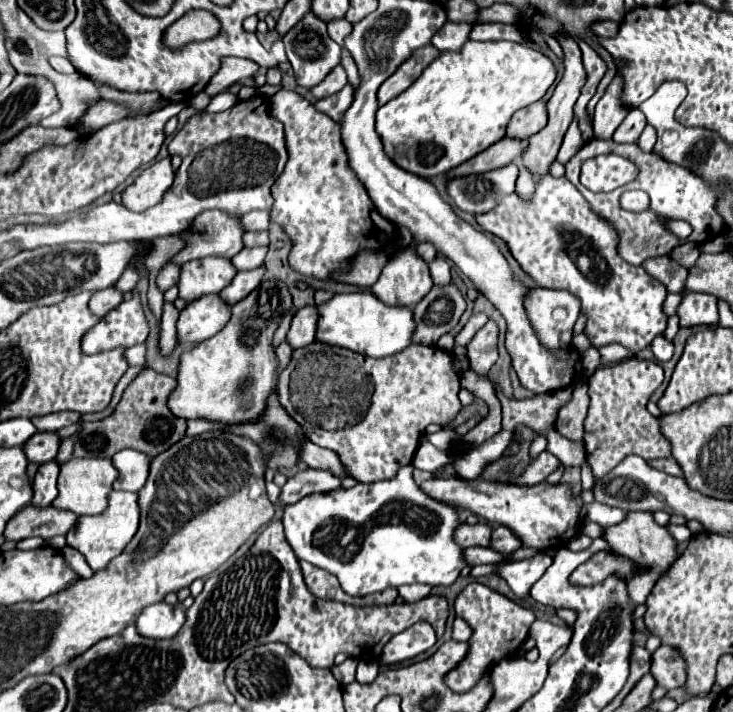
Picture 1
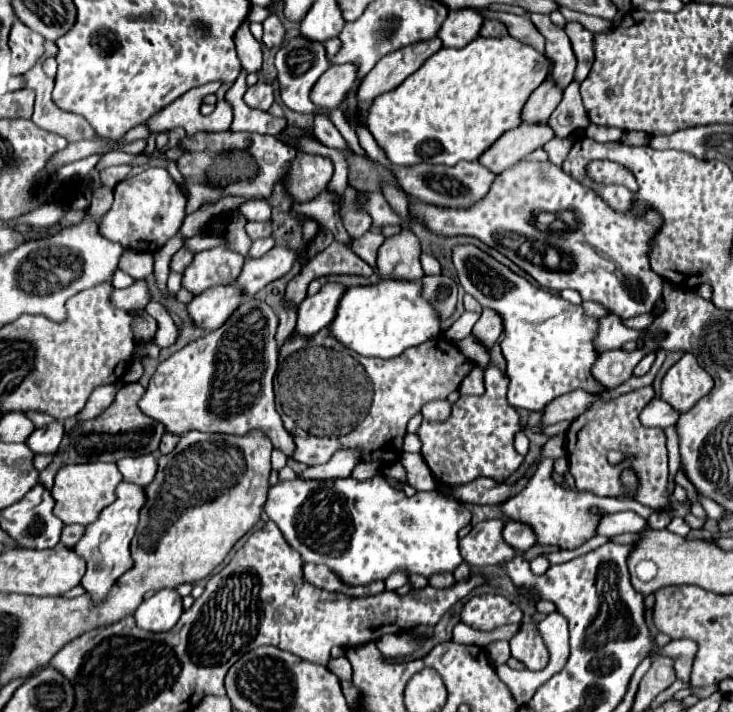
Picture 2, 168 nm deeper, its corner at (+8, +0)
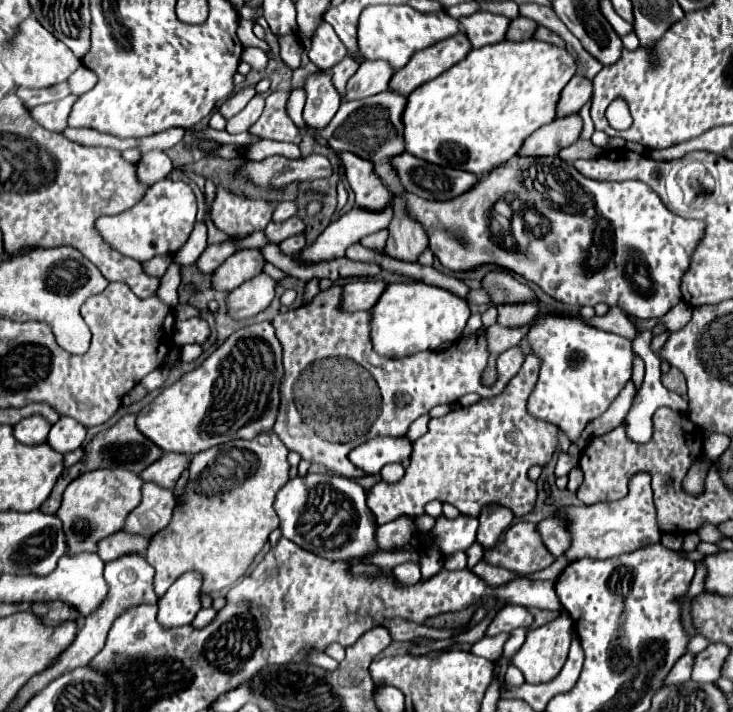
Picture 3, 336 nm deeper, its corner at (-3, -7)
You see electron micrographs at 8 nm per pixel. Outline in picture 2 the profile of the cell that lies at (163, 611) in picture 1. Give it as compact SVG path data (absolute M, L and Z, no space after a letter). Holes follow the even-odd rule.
M159 590L155 596L141 602L133 616L141 630L167 632L177 624L181 614L181 596L175 590Z

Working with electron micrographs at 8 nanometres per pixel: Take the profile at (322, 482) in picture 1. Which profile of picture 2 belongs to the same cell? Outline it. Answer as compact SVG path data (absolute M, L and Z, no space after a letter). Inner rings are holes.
M341 450L327 464L305 468L299 474L299 478L305 478L305 480L347 478L351 474L351 470L355 468L355 464L359 464L359 452L357 450Z

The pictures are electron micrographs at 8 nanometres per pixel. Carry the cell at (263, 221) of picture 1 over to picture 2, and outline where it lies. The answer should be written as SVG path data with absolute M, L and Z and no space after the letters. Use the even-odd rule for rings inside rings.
M247 200L239 206L239 212L249 222L267 222L271 216L271 206L265 200Z

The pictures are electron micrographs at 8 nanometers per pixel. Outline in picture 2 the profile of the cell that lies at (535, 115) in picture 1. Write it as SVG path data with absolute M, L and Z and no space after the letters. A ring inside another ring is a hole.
M545 80L535 92L533 96L529 96L525 108L523 108L523 122L531 122L531 124L545 124L551 116L551 112L557 108L557 104L561 102L563 92L559 88L555 88L553 80Z

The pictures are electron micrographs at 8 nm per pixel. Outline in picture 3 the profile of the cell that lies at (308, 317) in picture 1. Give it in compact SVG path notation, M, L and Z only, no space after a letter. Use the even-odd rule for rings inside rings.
M382 279L350 281L348 285L344 285L342 307L352 313L354 311L368 311L368 309L372 309L372 303L376 303L376 299L380 299L386 285L388 285L388 281L382 281Z

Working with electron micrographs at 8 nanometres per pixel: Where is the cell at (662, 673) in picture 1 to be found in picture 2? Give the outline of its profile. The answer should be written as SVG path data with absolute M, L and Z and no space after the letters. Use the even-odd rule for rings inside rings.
M671 640L667 646L659 648L661 656L669 656L673 660L673 668L677 674L677 680L689 682L691 674L691 662L697 652L697 642L693 640Z

